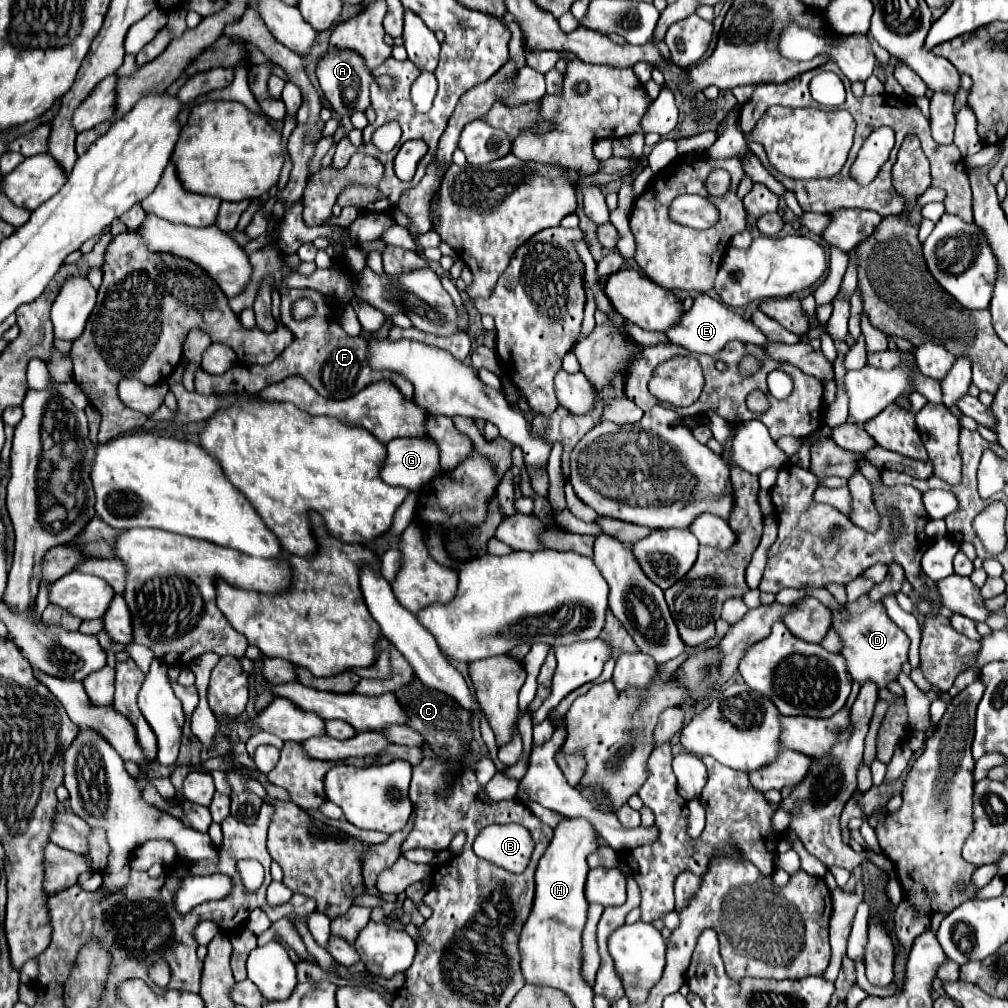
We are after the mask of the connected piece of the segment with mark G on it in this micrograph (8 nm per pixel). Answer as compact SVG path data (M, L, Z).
M395 439L385 445L387 459L379 471L379 477L387 485L405 487L409 491L419 491L439 467L439 449L437 443L427 439Z

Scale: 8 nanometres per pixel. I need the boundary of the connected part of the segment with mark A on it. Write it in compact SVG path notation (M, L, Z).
M329 49L317 63L317 79L337 115L351 115L353 111L365 111L369 107L369 83L373 75L359 53L351 49Z

